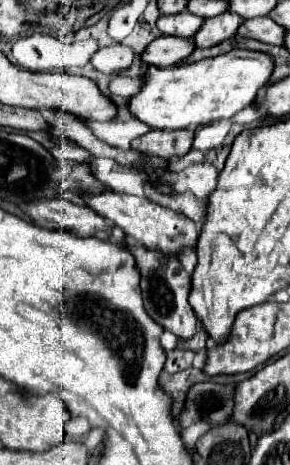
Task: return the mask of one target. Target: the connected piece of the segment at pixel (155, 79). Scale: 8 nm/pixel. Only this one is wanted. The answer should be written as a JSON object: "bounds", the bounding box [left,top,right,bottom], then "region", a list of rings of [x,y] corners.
{"bounds":[130,48,274,130],"region":[[[234,48],[226,54],[170,68],[150,68],[142,90],[132,96],[130,112],[156,130],[196,130],[214,120],[228,120],[262,94],[274,70],[274,58],[266,52]]]}

